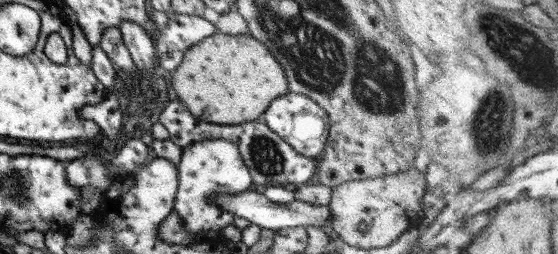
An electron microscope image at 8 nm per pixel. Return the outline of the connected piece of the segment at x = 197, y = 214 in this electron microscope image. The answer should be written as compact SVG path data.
M225 139L201 140L193 144L183 147L181 150L181 158L177 165L177 187L174 197L172 209L178 213L179 218L184 223L185 228L193 233L212 230L219 232L233 222L234 216L232 213L221 210L217 204L213 204L209 197L211 195L235 195L235 193L243 193L254 188L251 181L250 173L245 168L236 146Z

